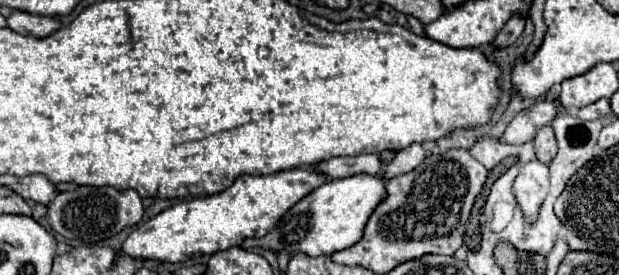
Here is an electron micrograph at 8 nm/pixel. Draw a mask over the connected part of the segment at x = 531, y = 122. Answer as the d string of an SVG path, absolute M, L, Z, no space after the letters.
M545 100L545 102L533 104L531 108L525 108L511 120L501 140L509 144L523 144L523 142L533 140L535 132L551 124L551 120L559 114L559 110L561 110L561 102L557 100L551 100L551 102Z

